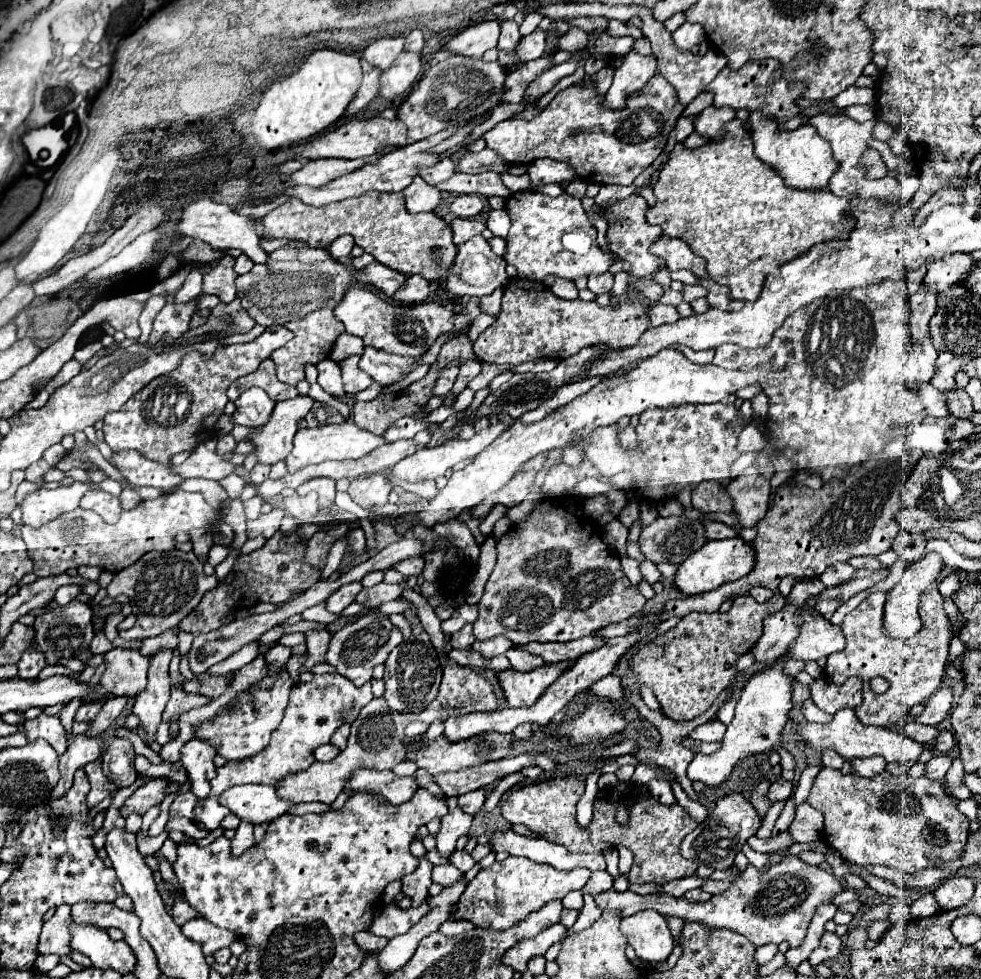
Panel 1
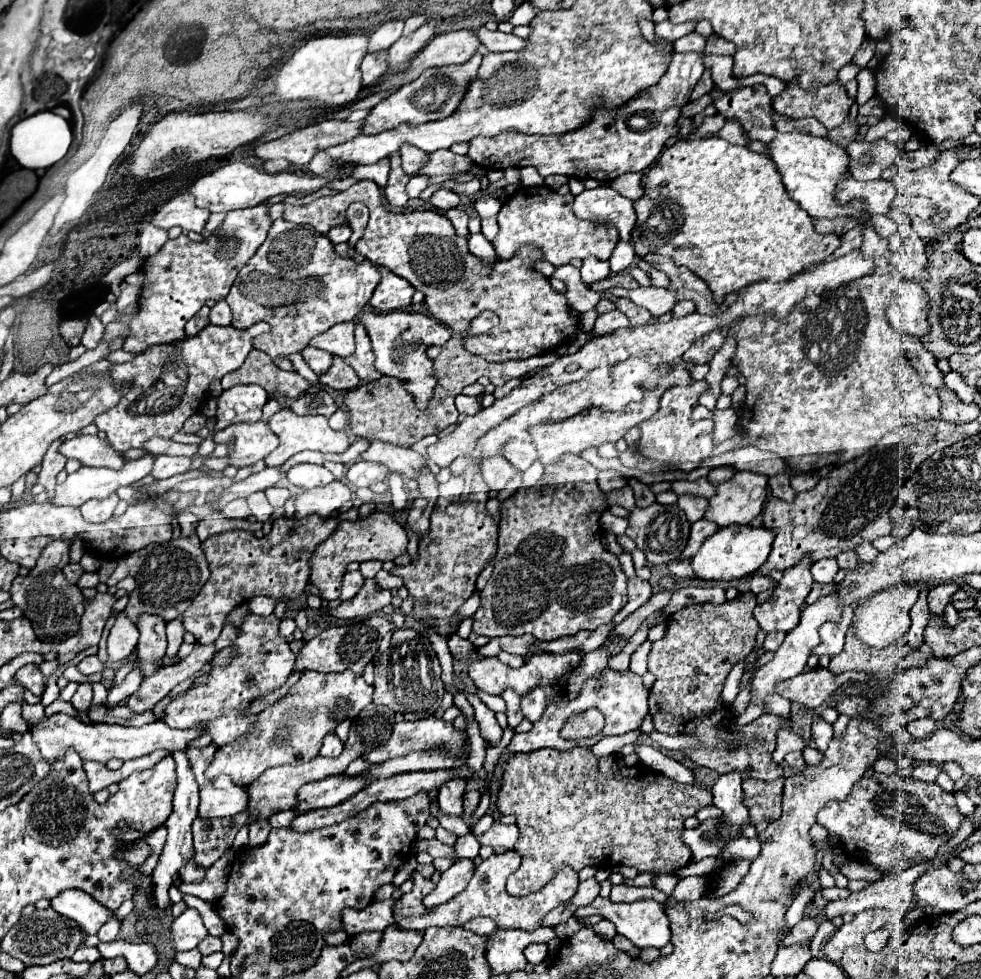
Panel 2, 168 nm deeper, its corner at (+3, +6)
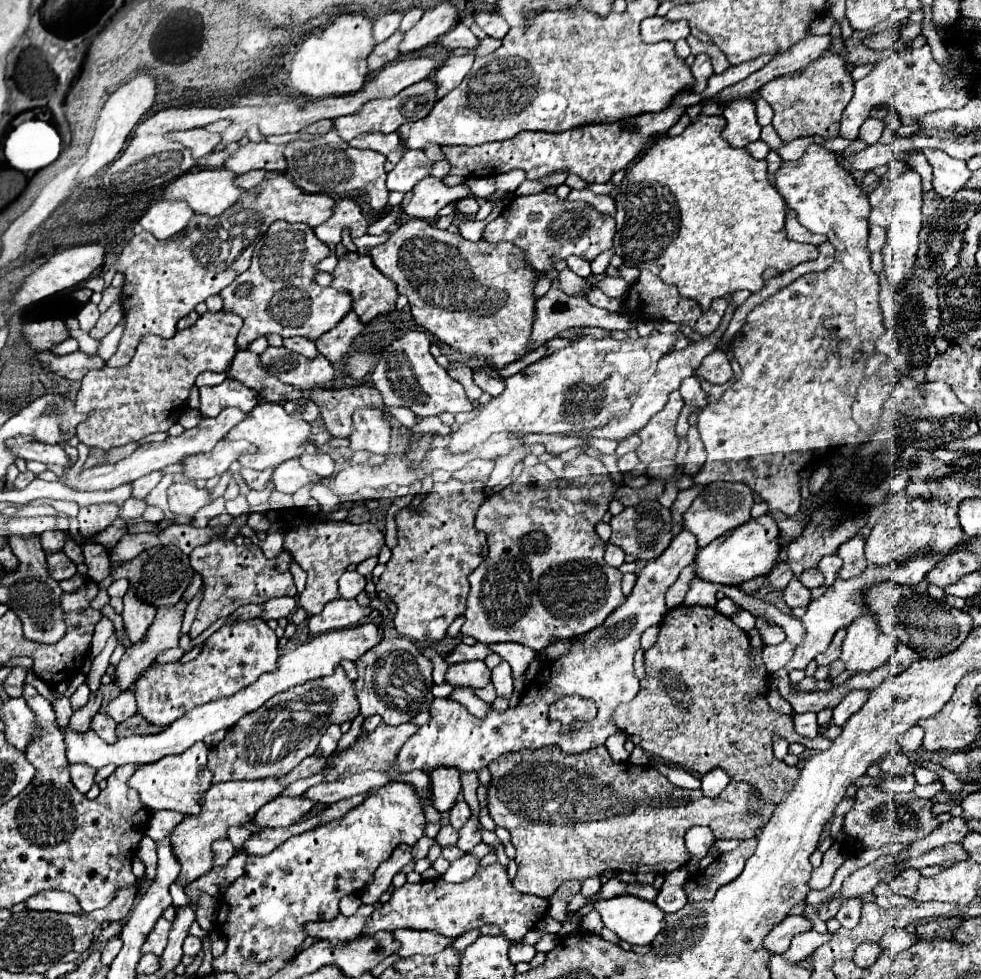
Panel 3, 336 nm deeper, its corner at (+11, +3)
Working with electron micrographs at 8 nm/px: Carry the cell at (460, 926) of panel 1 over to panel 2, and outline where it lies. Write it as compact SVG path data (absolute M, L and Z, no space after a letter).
M476 917L472 921L468 921L464 925L464 929L468 931L474 931L478 935L484 935L484 937L490 937L494 931L496 931L496 923L492 919L484 919L484 917Z

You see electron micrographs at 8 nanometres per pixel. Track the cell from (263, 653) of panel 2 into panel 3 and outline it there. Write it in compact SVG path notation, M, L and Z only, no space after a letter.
M244 620L236 624L224 624L216 634L206 640L200 656L188 664L152 664L136 680L136 700L138 712L154 726L170 726L178 716L212 702L216 698L226 698L238 690L250 686L260 674L276 670L278 660L278 636L264 620Z

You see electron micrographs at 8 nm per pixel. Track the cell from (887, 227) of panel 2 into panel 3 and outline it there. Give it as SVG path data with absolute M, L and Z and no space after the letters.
M872 226L872 228L870 228L870 240L868 240L870 252L882 250L884 244L886 244L886 230L880 228L880 226Z

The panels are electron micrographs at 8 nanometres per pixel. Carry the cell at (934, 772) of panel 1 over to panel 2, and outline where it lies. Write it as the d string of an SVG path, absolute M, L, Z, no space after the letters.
M918 763L918 765L914 767L914 771L910 773L910 779L934 783L938 775L940 775L940 767L938 767L938 765L934 765L934 763Z

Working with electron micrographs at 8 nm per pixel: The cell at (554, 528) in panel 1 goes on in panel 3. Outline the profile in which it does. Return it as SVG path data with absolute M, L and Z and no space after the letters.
M590 476L586 482L566 482L566 480L554 480L554 482L546 482L546 484L510 484L508 488L504 488L498 494L492 494L478 510L476 514L476 530L482 530L488 534L488 546L490 552L484 558L484 562L470 574L470 594L468 594L468 608L466 608L466 622L462 626L462 634L464 636L472 636L474 640L482 642L482 644L496 644L496 642L520 642L530 646L532 650L540 652L544 650L550 642L560 640L560 638L574 638L574 636L582 636L592 632L594 628L602 626L604 620L618 608L624 604L624 594L620 590L620 580L622 580L622 572L618 568L612 568L604 562L604 542L598 538L596 534L596 524L604 518L604 514L608 512L608 504L614 498L614 490L616 484L612 482L610 476Z

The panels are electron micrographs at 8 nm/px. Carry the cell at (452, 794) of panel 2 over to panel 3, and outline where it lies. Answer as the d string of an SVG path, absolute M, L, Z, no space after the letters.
M440 768L440 770L432 770L430 778L432 778L432 804L438 812L448 812L454 802L456 796L460 794L460 772L452 770L452 768Z

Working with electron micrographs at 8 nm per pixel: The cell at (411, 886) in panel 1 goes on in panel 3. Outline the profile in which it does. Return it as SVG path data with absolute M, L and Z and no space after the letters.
M494 862L488 866L480 866L476 874L460 884L446 884L440 878L422 880L418 884L404 884L402 888L392 892L390 902L376 908L372 918L368 918L368 926L364 934L374 934L378 930L396 930L396 928L410 928L410 930L432 930L446 938L458 938L468 930L480 928L484 924L496 924L502 934L510 942L518 942L528 934L548 912L548 900L538 896L524 896L512 890L506 866Z

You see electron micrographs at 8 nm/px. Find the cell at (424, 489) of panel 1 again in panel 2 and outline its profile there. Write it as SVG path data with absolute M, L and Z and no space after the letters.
M370 441L368 449L360 455L364 461L374 461L386 465L390 471L404 475L406 479L416 479L420 469L426 467L426 461L420 453L412 449L402 449L382 441Z

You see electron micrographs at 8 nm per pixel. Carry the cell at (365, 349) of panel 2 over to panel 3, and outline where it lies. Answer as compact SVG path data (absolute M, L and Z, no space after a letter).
M350 312L348 318L340 322L340 326L318 338L318 352L324 354L332 364L340 364L350 354L352 344L364 336L364 330L366 326L360 322L360 318L356 318L356 314Z

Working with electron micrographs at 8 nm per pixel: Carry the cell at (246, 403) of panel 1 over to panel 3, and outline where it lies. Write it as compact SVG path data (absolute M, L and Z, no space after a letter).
M224 380L212 388L200 388L200 412L202 416L218 416L224 408L240 408L250 412L258 404L258 394L252 388L240 386L238 382Z

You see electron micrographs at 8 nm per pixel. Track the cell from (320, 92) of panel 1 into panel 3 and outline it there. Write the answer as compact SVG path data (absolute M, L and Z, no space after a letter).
M342 14L318 34L310 34L294 54L288 80L294 94L306 98L344 96L360 90L368 76L366 58L376 46L372 38L372 22L360 14Z

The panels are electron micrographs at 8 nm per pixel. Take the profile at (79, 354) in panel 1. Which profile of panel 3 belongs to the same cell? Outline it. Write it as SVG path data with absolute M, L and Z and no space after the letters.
M88 302L88 304L86 304L82 310L80 310L80 314L78 314L80 330L84 330L84 332L90 332L90 330L94 328L94 324L96 324L98 316L100 316L100 312L98 312L98 306L96 306L96 304L92 304L92 302Z

